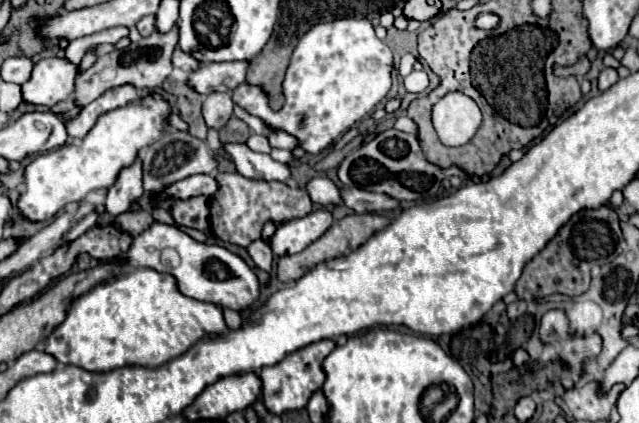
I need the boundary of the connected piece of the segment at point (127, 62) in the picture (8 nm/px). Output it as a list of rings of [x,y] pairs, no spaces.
[[[175,24],[169,32],[153,30],[147,38],[141,38],[139,42],[131,42],[123,50],[113,50],[111,54],[99,56],[97,62],[89,70],[81,72],[75,78],[75,94],[73,94],[75,104],[77,106],[87,106],[95,98],[99,98],[105,90],[121,86],[121,84],[133,84],[135,88],[151,88],[151,90],[161,88],[163,80],[173,70],[171,54],[177,48],[177,42],[179,42],[179,26]]]

